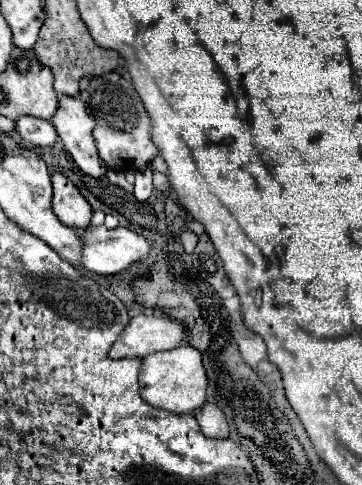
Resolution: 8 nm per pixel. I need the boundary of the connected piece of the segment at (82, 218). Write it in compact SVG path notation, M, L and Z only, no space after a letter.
M52 172L50 176L52 176L52 188L54 188L54 196L52 196L54 214L62 224L84 230L92 218L90 204L86 204L84 196L62 172Z

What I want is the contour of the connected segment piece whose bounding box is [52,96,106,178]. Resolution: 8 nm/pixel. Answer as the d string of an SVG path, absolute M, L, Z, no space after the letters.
M78 96L58 98L58 110L52 116L52 124L64 144L64 150L72 156L72 160L84 174L94 178L106 174L106 166L98 158L98 150L92 138L94 120L88 116Z

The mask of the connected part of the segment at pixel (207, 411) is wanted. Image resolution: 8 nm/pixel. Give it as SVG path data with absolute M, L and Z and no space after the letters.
M204 404L194 410L194 418L200 424L200 430L206 438L228 438L230 426L224 418L224 412L216 404Z

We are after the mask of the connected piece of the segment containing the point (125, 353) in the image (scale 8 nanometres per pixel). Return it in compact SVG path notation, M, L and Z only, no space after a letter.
M138 314L130 318L130 324L120 332L112 344L110 358L142 358L160 350L172 350L186 338L186 330L180 322L168 316Z

